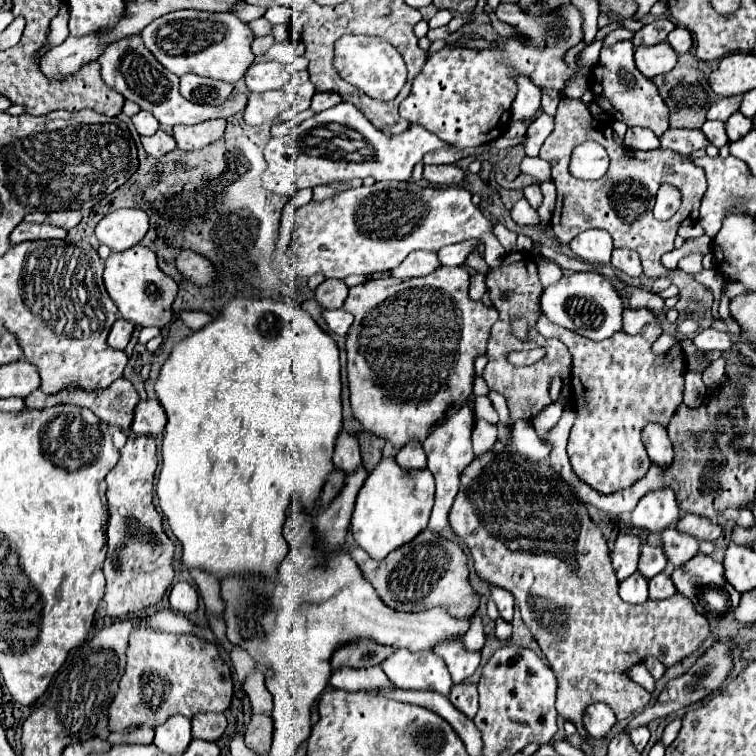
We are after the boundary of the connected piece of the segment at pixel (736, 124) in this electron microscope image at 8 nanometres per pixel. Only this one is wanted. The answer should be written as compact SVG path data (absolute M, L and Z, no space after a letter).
M739 111L733 113L733 115L727 119L727 123L725 123L725 131L727 131L729 141L735 141L735 139L747 135L751 129L753 129L753 121L751 121L749 117L741 115Z

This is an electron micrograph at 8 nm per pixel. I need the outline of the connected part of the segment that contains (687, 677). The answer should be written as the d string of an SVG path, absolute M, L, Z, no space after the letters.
M721 641L721 643L713 645L703 657L697 659L697 663L685 675L673 679L673 683L669 683L669 687L663 689L663 693L659 695L659 701L653 707L645 707L643 713L639 713L637 717L633 717L633 721L629 723L629 727L625 731L631 731L637 725L647 725L649 721L653 721L657 717L667 717L669 713L675 713L675 711L685 709L685 707L691 707L691 705L703 701L711 691L715 691L717 687L721 687L721 683L727 679L727 673L733 667L729 649L731 649L731 641Z

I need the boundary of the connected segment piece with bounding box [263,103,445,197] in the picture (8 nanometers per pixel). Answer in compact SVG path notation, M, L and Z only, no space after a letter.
M339 103L295 125L289 135L271 137L265 147L269 167L263 173L263 187L275 195L293 197L299 189L331 183L335 179L375 177L375 181L407 181L413 165L419 163L425 153L441 147L445 147L445 143L419 123L411 123L403 135L385 135L355 105Z

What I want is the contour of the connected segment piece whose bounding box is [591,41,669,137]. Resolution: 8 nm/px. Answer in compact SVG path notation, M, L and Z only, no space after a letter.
M617 41L611 47L603 47L599 63L591 73L591 91L595 95L595 101L605 109L611 119L623 121L629 127L647 127L657 137L661 137L669 129L669 111L659 97L655 83L643 77L635 67L633 51L635 47L631 41Z

